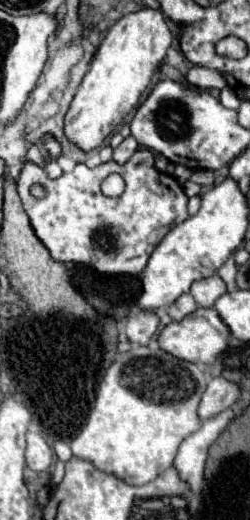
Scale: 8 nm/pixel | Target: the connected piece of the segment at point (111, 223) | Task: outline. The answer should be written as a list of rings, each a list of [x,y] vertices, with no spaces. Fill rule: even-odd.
[[[139,148],[125,164],[117,164],[115,160],[109,160],[95,168],[75,164],[73,172],[65,172],[55,180],[39,178],[47,188],[47,196],[43,200],[35,200],[29,194],[29,172],[43,170],[41,166],[27,162],[17,180],[17,192],[31,220],[35,236],[43,242],[43,246],[57,262],[85,264],[99,274],[109,276],[137,276],[147,266],[147,260],[155,248],[149,242],[151,232],[157,228],[173,226],[177,218],[179,222],[187,218],[187,194],[175,178],[161,174],[155,168],[155,156],[147,148]],[[113,172],[121,174],[127,184],[125,192],[119,198],[107,198],[99,188],[101,180]]]

